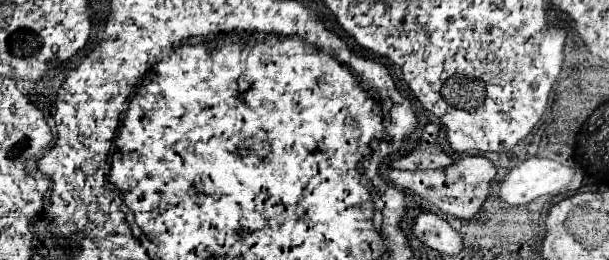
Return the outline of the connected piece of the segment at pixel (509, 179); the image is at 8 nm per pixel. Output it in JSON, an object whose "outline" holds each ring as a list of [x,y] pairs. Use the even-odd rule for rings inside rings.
{"outline":[[[527,158],[499,180],[499,198],[507,204],[527,204],[539,196],[557,196],[571,182],[573,170],[549,158]]]}

